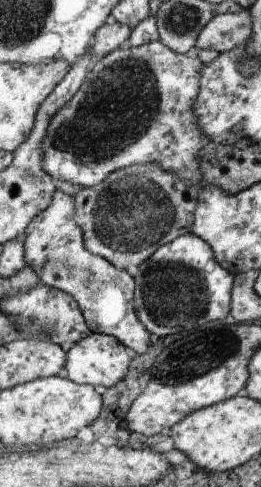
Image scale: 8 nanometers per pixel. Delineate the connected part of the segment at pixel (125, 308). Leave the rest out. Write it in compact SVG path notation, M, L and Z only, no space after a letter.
M62 190L55 192L55 198L46 211L38 215L28 227L27 234L22 238L25 244L26 266L31 266L41 276L44 284L75 296L81 306L85 319L93 333L114 335L128 346L135 354L146 352L150 342L155 339L146 325L139 319L135 309L135 277L125 269L118 268L103 256L90 252L85 245L83 232L76 220L76 200L64 194Z

